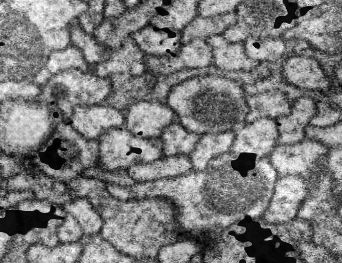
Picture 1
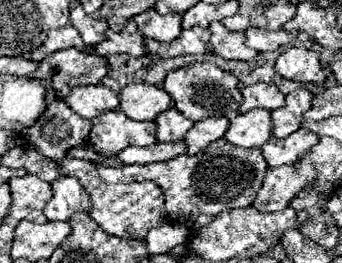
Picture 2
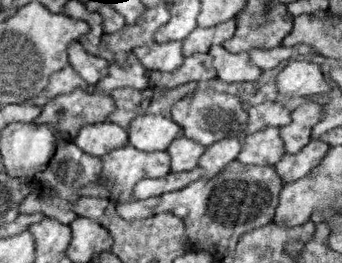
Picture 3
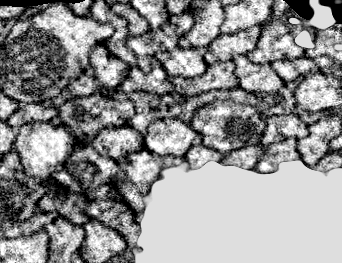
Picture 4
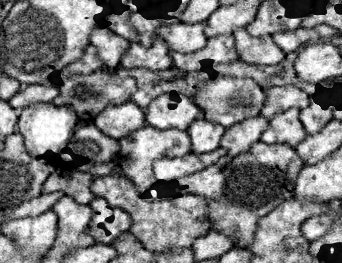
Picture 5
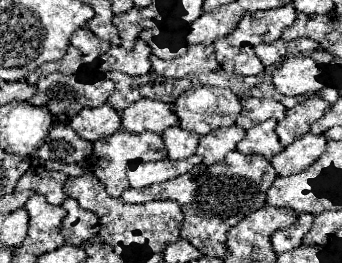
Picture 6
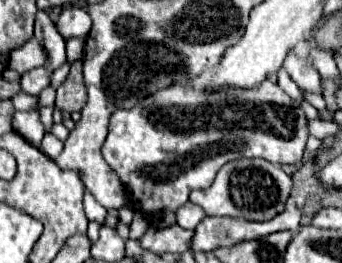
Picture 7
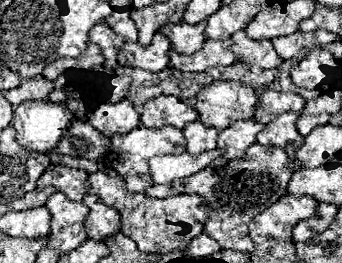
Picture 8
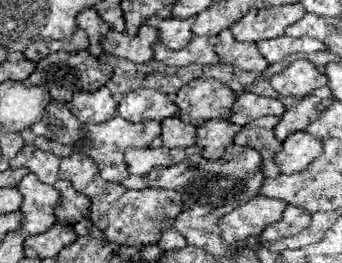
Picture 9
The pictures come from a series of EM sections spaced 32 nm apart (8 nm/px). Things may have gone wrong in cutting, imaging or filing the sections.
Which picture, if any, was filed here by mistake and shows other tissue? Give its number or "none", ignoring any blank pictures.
7

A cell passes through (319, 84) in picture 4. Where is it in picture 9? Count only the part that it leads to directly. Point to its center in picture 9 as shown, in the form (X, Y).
(300, 80)

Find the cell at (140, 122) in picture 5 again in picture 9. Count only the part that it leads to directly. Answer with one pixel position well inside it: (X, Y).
(99, 107)

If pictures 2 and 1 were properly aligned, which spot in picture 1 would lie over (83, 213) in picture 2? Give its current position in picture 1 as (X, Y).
(95, 233)

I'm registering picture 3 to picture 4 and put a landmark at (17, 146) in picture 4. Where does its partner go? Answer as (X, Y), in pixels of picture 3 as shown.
(0, 148)

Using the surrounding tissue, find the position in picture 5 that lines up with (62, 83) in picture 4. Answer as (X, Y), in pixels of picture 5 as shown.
(63, 62)

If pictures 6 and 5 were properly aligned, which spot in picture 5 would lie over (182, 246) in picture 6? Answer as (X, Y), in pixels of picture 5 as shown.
(213, 239)

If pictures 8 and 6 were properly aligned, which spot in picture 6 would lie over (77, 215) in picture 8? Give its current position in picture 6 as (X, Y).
(56, 219)

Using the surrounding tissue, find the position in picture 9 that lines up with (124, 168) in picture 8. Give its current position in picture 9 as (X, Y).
(98, 155)

